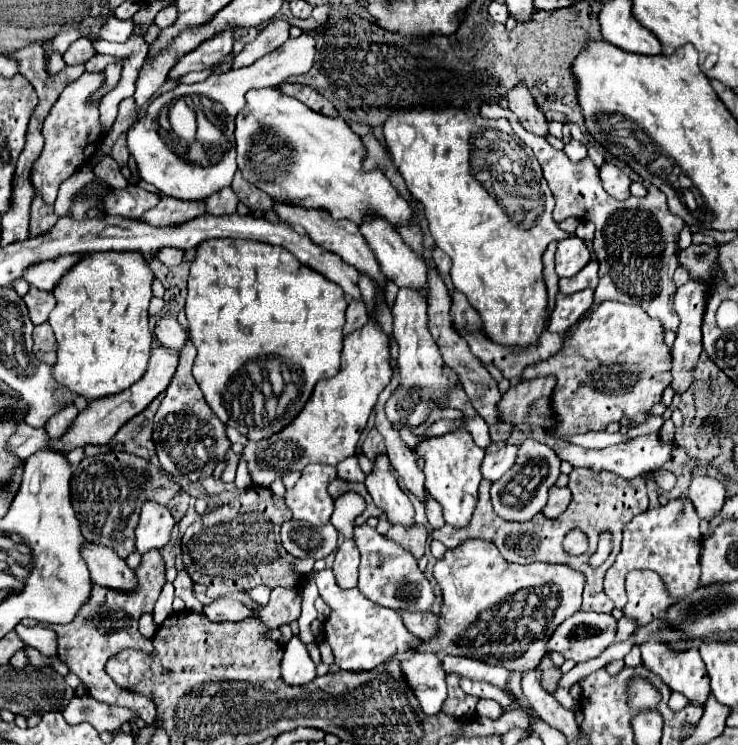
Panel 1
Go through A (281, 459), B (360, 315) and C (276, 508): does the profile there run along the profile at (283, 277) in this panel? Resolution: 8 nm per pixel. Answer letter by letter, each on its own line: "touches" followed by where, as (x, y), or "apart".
A: touches (327, 377)
B: touches (344, 321)
C: apart

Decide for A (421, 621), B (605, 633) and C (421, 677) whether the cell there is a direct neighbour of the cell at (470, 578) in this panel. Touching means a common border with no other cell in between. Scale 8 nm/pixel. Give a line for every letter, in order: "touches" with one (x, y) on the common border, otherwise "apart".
A: touches (437, 633)
B: touches (557, 627)
C: touches (430, 652)

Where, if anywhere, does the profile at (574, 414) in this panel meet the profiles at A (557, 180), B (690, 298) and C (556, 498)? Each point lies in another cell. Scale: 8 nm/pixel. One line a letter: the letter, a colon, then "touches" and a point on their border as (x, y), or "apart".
A: touches (635, 304)
B: touches (671, 366)
C: apart

